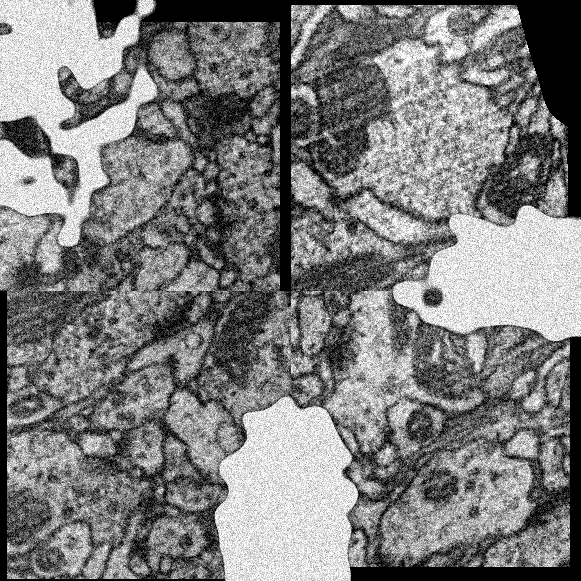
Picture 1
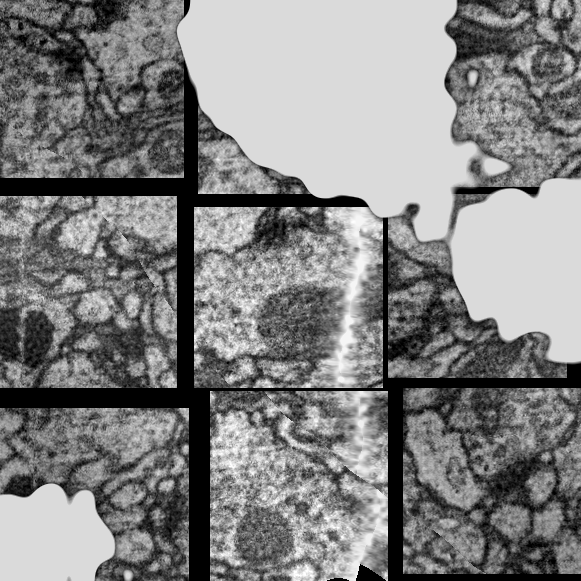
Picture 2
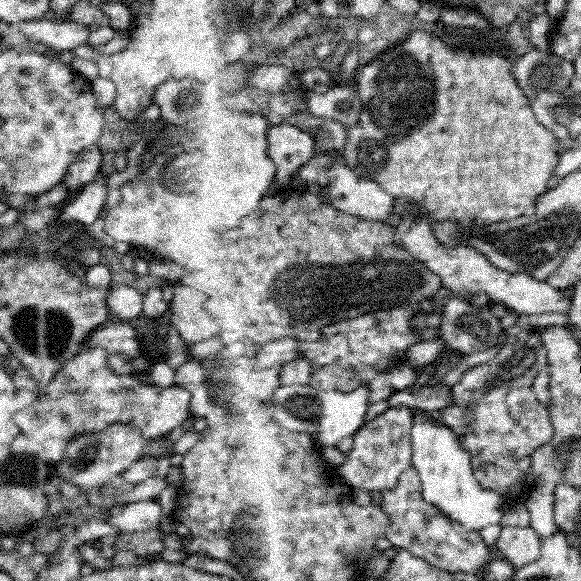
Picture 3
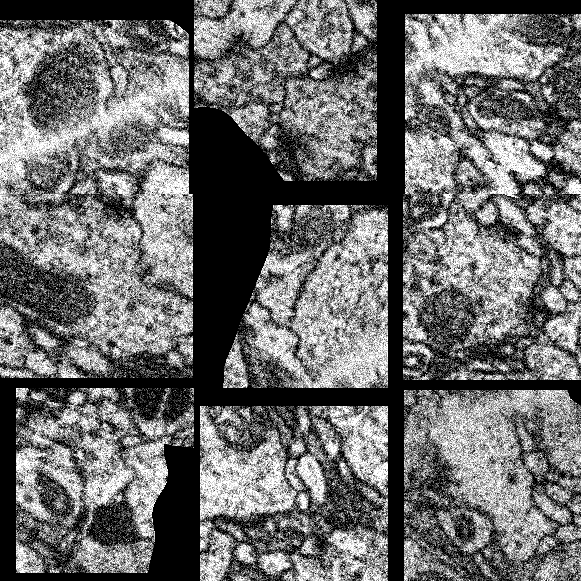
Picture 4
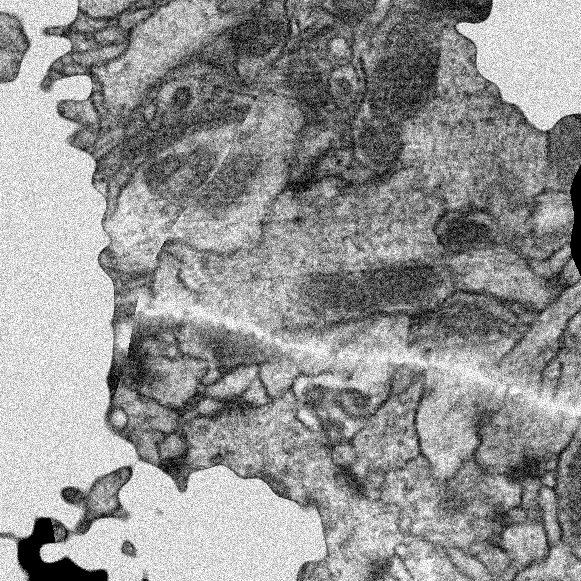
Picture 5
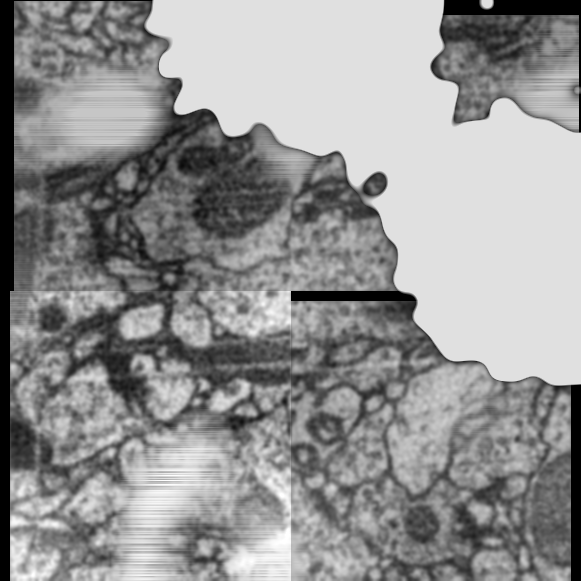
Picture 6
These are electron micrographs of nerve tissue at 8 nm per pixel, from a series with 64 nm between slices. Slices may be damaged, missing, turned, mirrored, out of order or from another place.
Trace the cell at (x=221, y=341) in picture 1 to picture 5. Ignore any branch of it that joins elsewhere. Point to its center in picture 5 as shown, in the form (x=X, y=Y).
(x=539, y=417)

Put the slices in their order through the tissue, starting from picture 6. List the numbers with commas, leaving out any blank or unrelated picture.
6, 5, 4, 3, 2, 1

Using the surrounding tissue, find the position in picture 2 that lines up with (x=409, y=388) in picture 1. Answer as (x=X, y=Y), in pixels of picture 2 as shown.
(x=172, y=52)

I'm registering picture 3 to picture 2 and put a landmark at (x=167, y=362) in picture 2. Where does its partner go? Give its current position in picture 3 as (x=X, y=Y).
(x=187, y=359)

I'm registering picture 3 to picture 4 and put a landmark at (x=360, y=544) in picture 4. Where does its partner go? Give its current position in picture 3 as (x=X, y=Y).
(x=54, y=257)

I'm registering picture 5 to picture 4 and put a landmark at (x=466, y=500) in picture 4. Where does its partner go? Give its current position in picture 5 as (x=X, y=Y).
(x=186, y=75)

